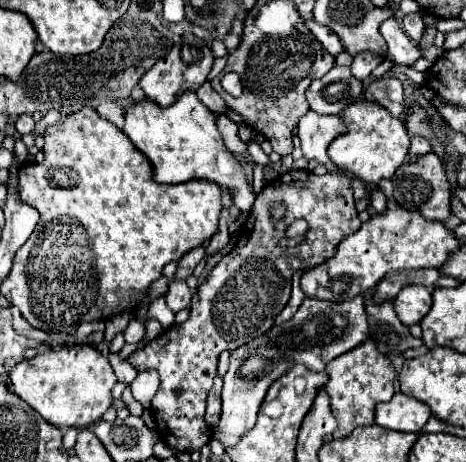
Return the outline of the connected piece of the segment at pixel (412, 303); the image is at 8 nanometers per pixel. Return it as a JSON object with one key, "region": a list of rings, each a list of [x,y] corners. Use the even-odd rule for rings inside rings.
{"region":[[[408,285],[394,297],[394,309],[404,325],[418,323],[432,305],[432,293],[424,285]]]}

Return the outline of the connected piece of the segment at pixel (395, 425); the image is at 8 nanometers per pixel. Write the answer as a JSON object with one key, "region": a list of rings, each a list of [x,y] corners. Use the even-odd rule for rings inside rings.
{"region":[[[396,393],[390,401],[378,403],[376,407],[376,423],[386,429],[414,433],[420,431],[430,419],[430,407],[422,401],[406,397],[404,393]]]}

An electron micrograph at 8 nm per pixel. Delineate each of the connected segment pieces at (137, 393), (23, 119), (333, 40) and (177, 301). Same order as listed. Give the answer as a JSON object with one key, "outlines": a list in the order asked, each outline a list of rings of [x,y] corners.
{"outlines":[[[[142,371],[138,373],[138,377],[130,383],[130,391],[134,395],[134,399],[138,399],[144,405],[144,411],[150,413],[150,401],[156,395],[160,387],[160,379],[158,379],[158,371]]],[[[20,115],[20,119],[15,123],[15,129],[20,135],[32,133],[34,131],[34,119],[32,119],[32,115]]],[[[306,21],[306,27],[310,29],[310,33],[322,43],[322,47],[330,53],[330,55],[338,55],[338,53],[342,53],[344,51],[344,47],[342,47],[342,43],[340,43],[340,39],[338,39],[338,35],[334,33],[334,31],[330,31],[328,27],[324,27],[324,25],[320,25],[320,23],[316,23],[316,21]]],[[[174,281],[170,285],[170,291],[166,295],[166,305],[178,313],[180,309],[188,309],[190,307],[190,299],[192,299],[192,291],[188,289],[188,285],[184,281]]]]}

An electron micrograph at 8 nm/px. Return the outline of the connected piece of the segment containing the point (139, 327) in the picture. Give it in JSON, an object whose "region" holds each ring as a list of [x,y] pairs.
{"region":[[[132,319],[130,325],[128,325],[128,329],[124,331],[124,339],[126,339],[126,343],[136,345],[136,343],[142,341],[144,333],[146,333],[146,331],[144,331],[144,323],[142,323],[140,319]]]}

